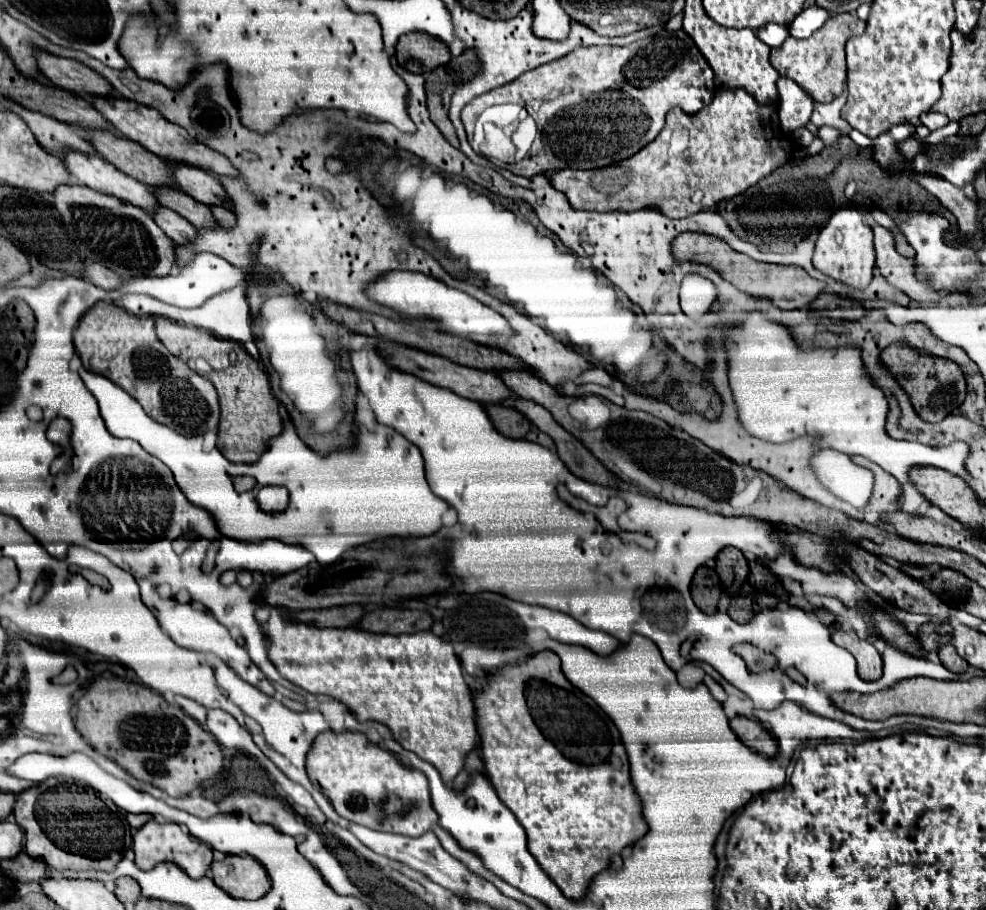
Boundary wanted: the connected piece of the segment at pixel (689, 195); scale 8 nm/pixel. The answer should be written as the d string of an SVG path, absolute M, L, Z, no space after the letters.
M745 89L717 91L713 101L695 115L673 107L667 113L665 129L635 157L605 169L563 169L551 175L551 183L567 195L573 209L637 211L657 207L671 219L691 217L713 209L725 197L747 191L789 161L787 149L773 147L781 143L777 133L773 137L769 131L773 107L777 113L777 103L761 105Z

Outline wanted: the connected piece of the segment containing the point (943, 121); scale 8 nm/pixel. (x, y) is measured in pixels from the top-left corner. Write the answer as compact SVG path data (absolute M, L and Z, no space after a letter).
M927 111L927 113L921 115L921 123L923 123L929 131L935 131L935 129L945 127L945 125L949 123L949 119L947 119L945 115L941 115L941 113L931 113L931 111Z

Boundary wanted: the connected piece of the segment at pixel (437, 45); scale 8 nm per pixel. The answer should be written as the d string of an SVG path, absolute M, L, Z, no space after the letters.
M413 31L401 35L397 41L397 61L413 73L431 71L439 65L445 65L449 59L451 59L449 47L441 39L435 39L433 35Z

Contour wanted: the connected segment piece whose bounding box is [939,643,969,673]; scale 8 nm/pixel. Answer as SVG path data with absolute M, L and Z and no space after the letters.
M947 643L947 645L943 645L943 647L939 649L939 659L941 659L941 663L943 663L947 669L957 671L957 673L961 673L961 671L965 671L965 669L969 667L969 663L967 663L963 657L957 655L957 651L955 651L955 647L953 647L951 643Z

